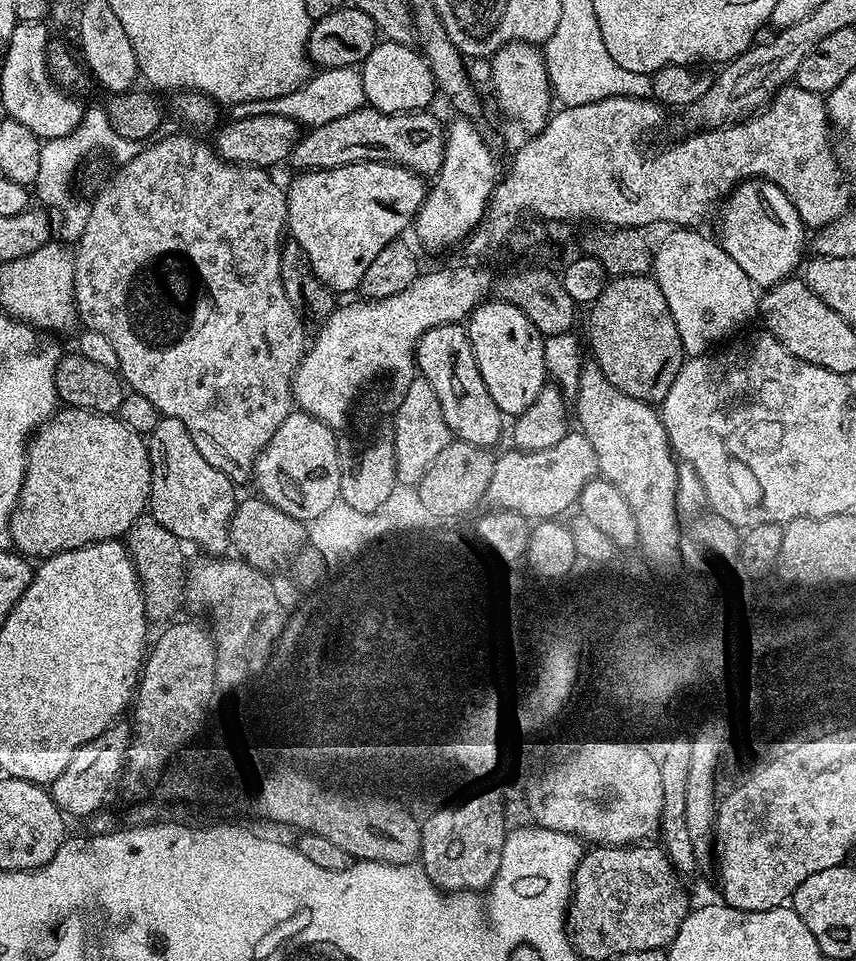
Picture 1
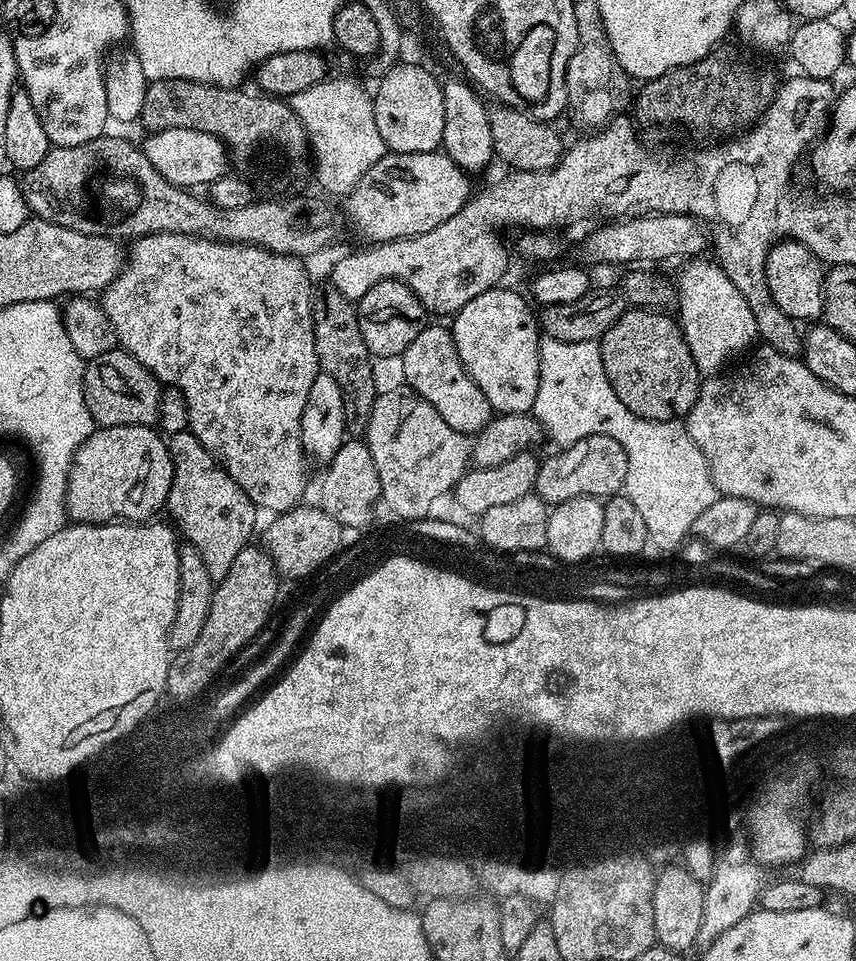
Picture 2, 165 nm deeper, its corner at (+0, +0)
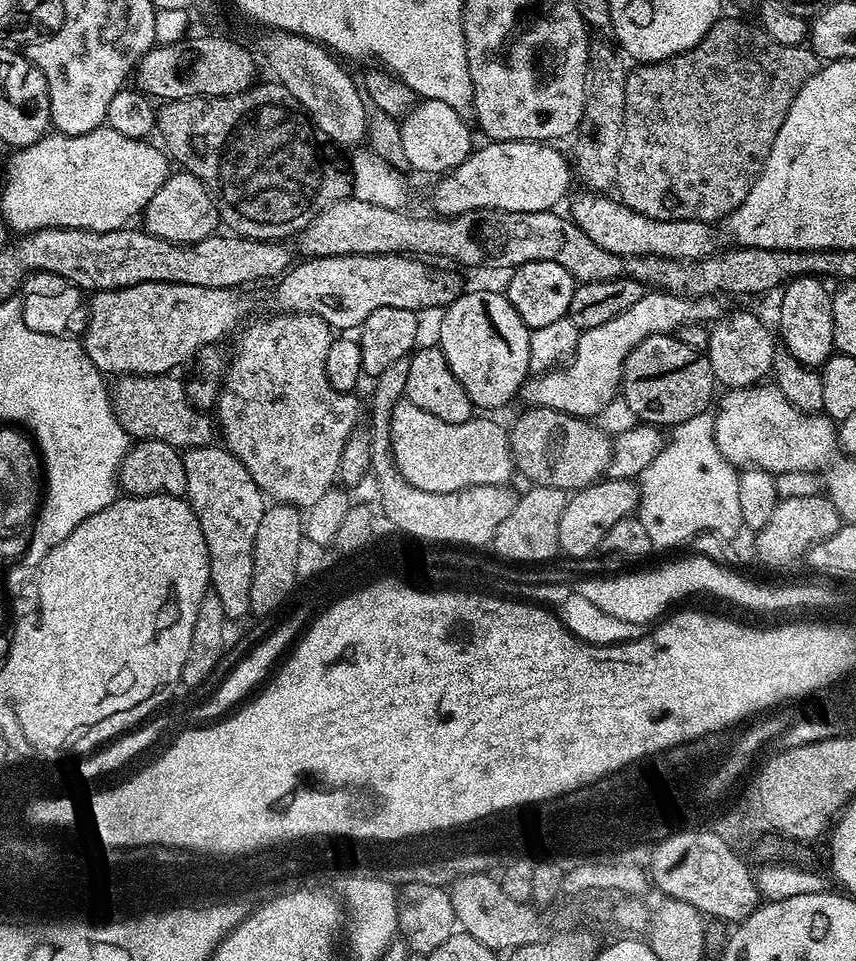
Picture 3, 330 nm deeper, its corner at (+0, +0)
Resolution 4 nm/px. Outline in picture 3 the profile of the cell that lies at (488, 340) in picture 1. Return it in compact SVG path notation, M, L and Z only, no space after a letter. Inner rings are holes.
M461 291L454 303L443 309L438 347L444 351L454 378L462 382L473 405L500 408L521 395L530 376L530 338L532 333L522 322L518 310L503 291Z

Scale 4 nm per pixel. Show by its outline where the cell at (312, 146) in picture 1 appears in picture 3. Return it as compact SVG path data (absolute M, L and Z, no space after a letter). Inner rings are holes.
M183 170L173 171L158 194L150 198L142 213L143 220L143 227L151 236L175 244L196 244L204 237L213 235L221 223L220 211L216 209L212 193L197 176Z

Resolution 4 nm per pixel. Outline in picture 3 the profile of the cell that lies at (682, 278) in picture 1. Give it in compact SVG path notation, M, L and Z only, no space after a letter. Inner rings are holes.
M736 312L728 320L724 319L719 319L711 327L706 353L717 383L728 390L761 383L771 373L773 366L776 349L773 331L771 334L767 326L750 312Z

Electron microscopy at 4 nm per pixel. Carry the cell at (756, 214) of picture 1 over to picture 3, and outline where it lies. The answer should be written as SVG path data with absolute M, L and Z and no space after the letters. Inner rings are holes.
M798 276L795 277L783 285L782 291L779 293L780 296L780 334L778 330L779 339L782 341L783 347L788 349L790 354L794 354L794 358L798 358L798 362L802 362L806 366L811 368L819 369L828 361L829 356L833 355L834 352L834 314L832 313L832 292L829 289L824 289L825 281L823 279L814 276Z

